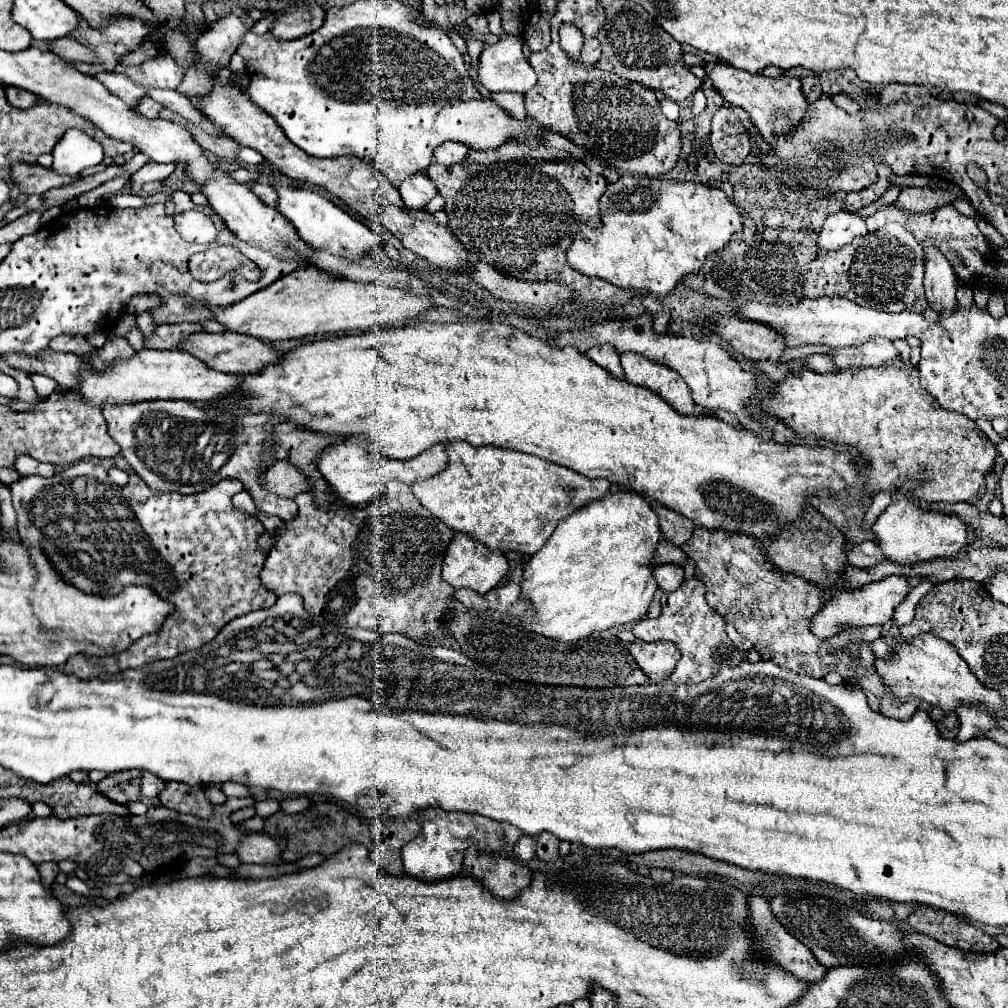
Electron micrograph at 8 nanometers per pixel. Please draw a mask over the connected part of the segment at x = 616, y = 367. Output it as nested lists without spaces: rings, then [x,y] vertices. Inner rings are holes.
[[[596,346],[596,348],[590,348],[586,352],[586,356],[592,362],[596,362],[598,366],[602,366],[604,370],[608,370],[612,376],[624,378],[624,370],[620,366],[620,354],[612,346]]]

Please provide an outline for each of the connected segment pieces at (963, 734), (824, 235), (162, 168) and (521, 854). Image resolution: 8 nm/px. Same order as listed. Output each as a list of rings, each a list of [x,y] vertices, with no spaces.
[[[960,706],[958,708],[958,718],[960,718],[960,732],[958,732],[958,740],[964,742],[964,740],[970,740],[974,736],[984,736],[986,730],[992,730],[992,728],[998,728],[1002,730],[1002,724],[996,722],[986,710],[978,708],[978,706]]]
[[[836,212],[830,214],[822,226],[822,232],[818,236],[818,248],[820,250],[838,250],[846,244],[850,244],[856,236],[868,234],[866,222],[856,212]]]
[[[148,162],[144,164],[132,178],[132,194],[138,194],[142,190],[144,184],[148,182],[156,182],[156,180],[166,180],[172,170],[176,168],[176,164],[156,164],[156,162]]]
[[[522,836],[516,846],[514,846],[514,854],[520,862],[528,862],[534,858],[534,850],[536,850],[536,840],[530,840],[528,836]]]

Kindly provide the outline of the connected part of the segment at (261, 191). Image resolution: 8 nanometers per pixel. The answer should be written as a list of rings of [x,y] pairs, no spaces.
[[[254,182],[252,184],[252,192],[266,204],[266,206],[276,206],[276,192],[270,184],[262,184],[262,182]]]

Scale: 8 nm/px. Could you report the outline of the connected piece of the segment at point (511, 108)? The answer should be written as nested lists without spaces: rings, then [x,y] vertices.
[[[496,92],[496,94],[490,94],[490,98],[502,106],[510,116],[522,120],[526,118],[526,108],[524,108],[524,96],[515,92]]]

